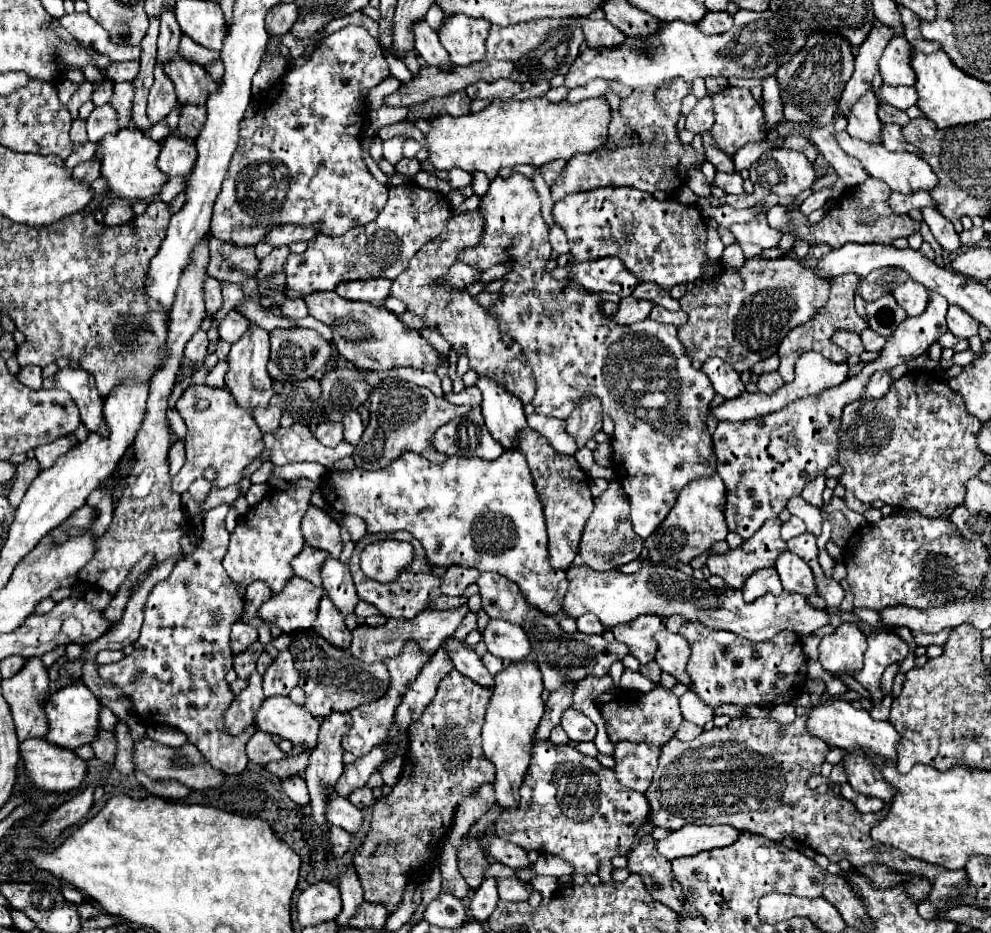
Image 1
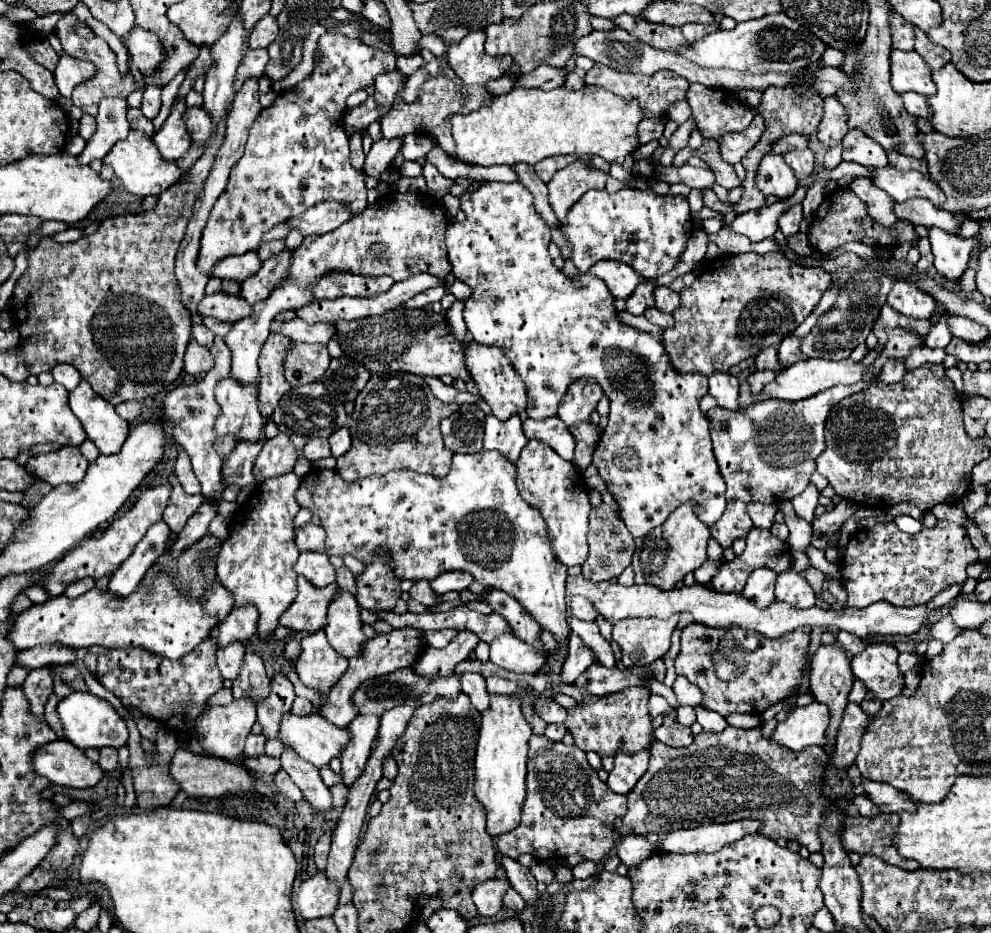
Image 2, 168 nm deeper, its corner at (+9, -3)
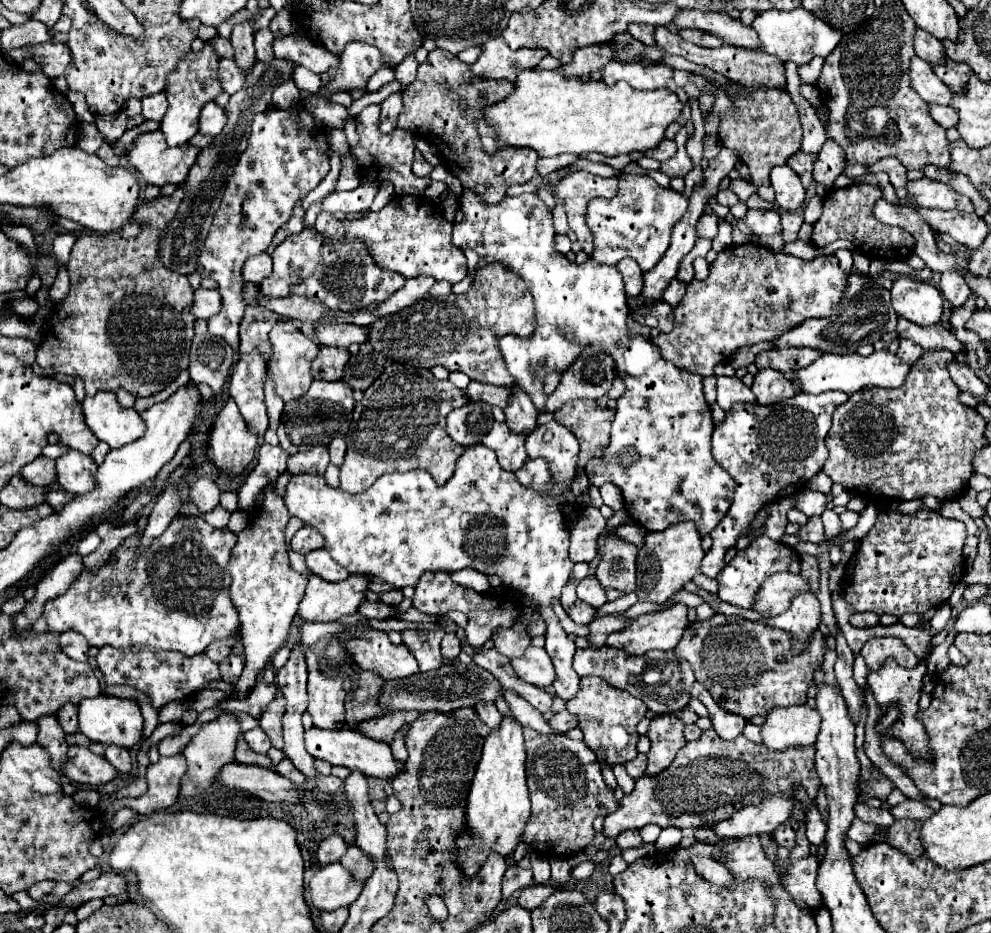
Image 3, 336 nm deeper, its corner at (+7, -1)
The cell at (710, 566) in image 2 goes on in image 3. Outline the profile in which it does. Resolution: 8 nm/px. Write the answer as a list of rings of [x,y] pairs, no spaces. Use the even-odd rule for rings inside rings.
[[[800,392],[772,406],[736,404],[724,424],[714,428],[712,454],[718,464],[734,478],[736,494],[728,514],[710,532],[714,544],[702,560],[702,574],[716,578],[724,568],[724,554],[736,546],[738,538],[750,528],[756,512],[776,502],[788,490],[798,490],[824,466],[828,450],[824,438],[830,430],[834,410],[848,400],[844,392],[822,392],[818,396]]]

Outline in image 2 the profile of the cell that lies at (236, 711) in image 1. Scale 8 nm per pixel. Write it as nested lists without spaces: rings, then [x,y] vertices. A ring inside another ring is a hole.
[[[238,698],[230,706],[212,706],[198,722],[196,732],[210,756],[236,760],[242,756],[244,740],[256,722],[256,708],[250,698]]]

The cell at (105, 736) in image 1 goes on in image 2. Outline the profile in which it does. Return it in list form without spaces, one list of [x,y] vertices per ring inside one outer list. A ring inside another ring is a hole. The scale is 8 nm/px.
[[[102,748],[98,766],[102,770],[116,770],[116,766],[118,766],[118,752],[116,752],[116,748]]]

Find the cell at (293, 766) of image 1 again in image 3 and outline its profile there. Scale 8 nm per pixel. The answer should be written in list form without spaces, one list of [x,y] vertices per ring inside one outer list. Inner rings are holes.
[[[240,736],[238,746],[236,746],[236,758],[234,758],[234,762],[238,762],[238,764],[250,764],[250,766],[264,766],[264,768],[272,766],[272,760],[268,756],[264,756],[264,754],[252,752],[242,736]]]

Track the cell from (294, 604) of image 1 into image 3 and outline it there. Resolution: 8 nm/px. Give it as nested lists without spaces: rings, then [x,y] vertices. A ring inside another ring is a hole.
[[[350,574],[346,580],[334,582],[334,584],[326,582],[320,576],[310,576],[306,594],[304,594],[300,608],[298,608],[298,614],[300,614],[300,618],[310,620],[310,622],[336,622],[340,616],[356,614],[358,606],[366,600],[368,584],[370,584],[370,578],[360,576],[360,574]]]

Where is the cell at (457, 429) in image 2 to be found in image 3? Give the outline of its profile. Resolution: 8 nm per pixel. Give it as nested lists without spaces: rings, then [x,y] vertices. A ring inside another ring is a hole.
[[[468,402],[466,406],[448,414],[448,434],[456,444],[480,444],[480,438],[492,428],[494,418],[488,404]]]

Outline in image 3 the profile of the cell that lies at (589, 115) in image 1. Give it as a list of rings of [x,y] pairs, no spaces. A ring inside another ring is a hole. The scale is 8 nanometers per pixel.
[[[524,70],[516,80],[514,92],[494,104],[492,108],[484,108],[484,118],[494,124],[498,132],[498,144],[510,144],[516,148],[528,146],[534,148],[540,156],[558,156],[562,152],[582,154],[582,152],[600,152],[604,156],[620,156],[630,152],[646,152],[656,148],[664,140],[664,132],[670,124],[678,120],[684,110],[684,104],[678,100],[674,92],[668,88],[656,90],[632,90],[626,82],[616,82],[608,86],[596,80],[568,80],[560,76],[558,70]]]

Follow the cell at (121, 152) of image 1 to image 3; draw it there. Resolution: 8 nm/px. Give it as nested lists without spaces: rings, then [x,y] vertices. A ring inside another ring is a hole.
[[[154,130],[136,138],[136,146],[132,152],[128,152],[128,160],[148,184],[182,184],[196,162],[198,152],[200,150],[192,144],[170,148],[164,140],[164,134]]]

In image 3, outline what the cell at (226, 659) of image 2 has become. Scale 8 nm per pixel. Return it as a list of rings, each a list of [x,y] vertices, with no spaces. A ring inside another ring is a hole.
[[[230,654],[224,662],[220,662],[220,676],[224,682],[234,684],[240,678],[242,668],[244,668],[244,660],[238,654]]]

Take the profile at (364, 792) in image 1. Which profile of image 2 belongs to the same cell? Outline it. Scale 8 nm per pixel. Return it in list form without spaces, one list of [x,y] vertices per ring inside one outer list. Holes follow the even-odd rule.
[[[338,784],[338,786],[332,786],[330,792],[332,792],[334,806],[336,808],[342,808],[346,804],[346,800],[348,800],[348,786],[346,784]]]

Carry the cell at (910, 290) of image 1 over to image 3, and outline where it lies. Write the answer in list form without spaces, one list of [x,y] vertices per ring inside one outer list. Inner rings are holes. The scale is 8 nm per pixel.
[[[898,276],[892,286],[892,306],[898,316],[914,324],[928,326],[940,322],[944,298],[928,282]]]

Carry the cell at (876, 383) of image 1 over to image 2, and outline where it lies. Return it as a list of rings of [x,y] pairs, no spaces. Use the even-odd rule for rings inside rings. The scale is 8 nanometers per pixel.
[[[890,360],[890,362],[884,366],[884,370],[880,372],[880,376],[878,376],[876,382],[882,382],[882,384],[894,384],[894,382],[900,382],[902,376],[904,376],[904,372],[906,372],[904,362],[892,362],[892,360]]]

